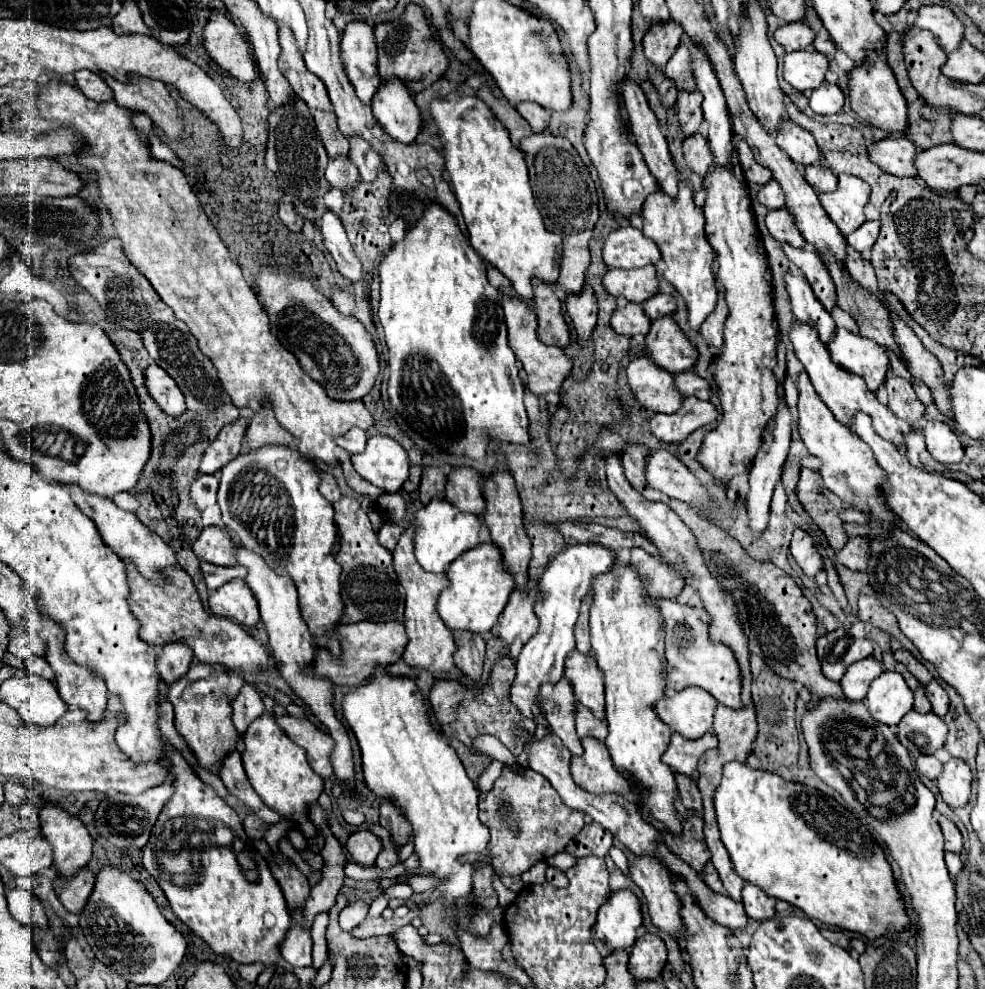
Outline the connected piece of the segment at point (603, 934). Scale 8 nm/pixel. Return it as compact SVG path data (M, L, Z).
M622 889L612 893L598 909L596 937L610 949L630 949L636 941L640 925L640 899L630 889Z

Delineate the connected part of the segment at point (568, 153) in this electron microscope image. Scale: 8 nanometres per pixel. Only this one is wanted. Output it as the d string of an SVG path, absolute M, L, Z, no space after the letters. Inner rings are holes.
M482 85L476 95L484 103L488 103L492 113L510 131L512 143L516 141L516 147L522 149L526 165L528 165L528 173L530 173L530 187L536 197L536 205L544 217L546 229L562 237L564 255L560 261L560 277L556 285L564 285L570 293L578 293L584 287L584 273L590 265L588 241L598 221L598 195L596 195L596 187L590 177L590 171L582 163L580 155L576 153L576 149L572 147L568 139L556 137L550 133L540 133L550 123L550 111L546 111L544 107L536 103L520 103L518 107L514 107L508 103L508 99L494 93L498 91L492 89L490 85Z

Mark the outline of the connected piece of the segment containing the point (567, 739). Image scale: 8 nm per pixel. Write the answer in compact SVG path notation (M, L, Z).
M562 677L558 683L542 685L538 703L540 703L540 711L544 719L550 723L552 733L562 739L564 747L572 755L580 755L582 745L580 745L580 737L574 727L576 699L574 699L570 681Z

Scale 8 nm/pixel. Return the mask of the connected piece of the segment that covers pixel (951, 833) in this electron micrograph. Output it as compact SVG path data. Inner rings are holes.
M940 817L938 821L940 821L942 833L944 833L944 839L946 839L946 843L944 843L946 851L962 853L962 849L964 849L964 847L962 847L962 835L960 835L958 827L956 827L948 817Z

